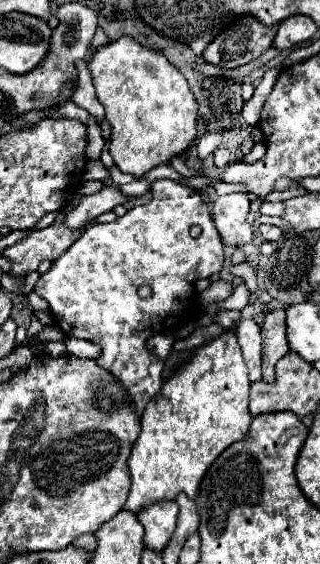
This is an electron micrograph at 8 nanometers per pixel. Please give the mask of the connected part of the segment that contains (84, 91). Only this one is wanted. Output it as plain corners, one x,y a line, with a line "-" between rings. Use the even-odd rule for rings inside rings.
78,60
76,68
78,68
78,88
72,94
72,100
78,106
82,106
84,110
88,110
92,116
102,120
104,118
104,108
102,108
100,100
96,98
92,76
90,76
90,70
88,70
88,62
86,60

